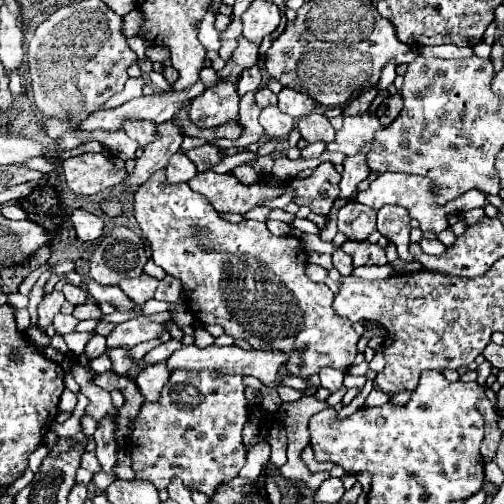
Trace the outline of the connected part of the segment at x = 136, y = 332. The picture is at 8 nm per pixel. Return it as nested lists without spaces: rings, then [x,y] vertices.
[[[158,313],[158,315],[150,315],[150,317],[136,317],[124,323],[118,323],[114,327],[114,331],[106,337],[106,345],[108,349],[116,349],[116,347],[124,347],[130,349],[138,343],[156,339],[162,331],[164,331],[164,323],[170,321],[170,313]]]

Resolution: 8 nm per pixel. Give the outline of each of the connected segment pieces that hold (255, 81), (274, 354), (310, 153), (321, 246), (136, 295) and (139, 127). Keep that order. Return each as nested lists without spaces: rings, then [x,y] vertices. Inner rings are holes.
[[[258,65],[244,69],[244,73],[240,75],[240,81],[238,81],[238,93],[244,95],[248,91],[256,91],[260,87],[260,81],[262,81],[262,75],[260,75]]]
[[[182,345],[178,351],[174,351],[170,355],[170,359],[166,361],[168,369],[210,369],[210,371],[220,371],[220,373],[236,373],[236,375],[252,375],[256,379],[260,379],[266,387],[274,387],[278,390],[282,402],[294,402],[304,396],[302,391],[297,391],[288,386],[279,385],[276,381],[278,369],[284,367],[288,361],[288,355],[282,351],[244,351],[236,345],[230,347],[216,347],[210,345],[206,349],[198,349],[196,345]]]
[[[318,141],[318,143],[310,143],[306,149],[302,149],[302,157],[304,159],[312,159],[312,157],[320,157],[326,149],[326,143],[324,141]]]
[[[303,233],[301,236],[301,241],[304,244],[306,252],[315,251],[321,254],[332,255],[338,249],[338,247],[335,246],[332,242],[325,242],[321,240],[318,234]]]
[[[142,275],[142,277],[136,277],[136,279],[126,279],[126,281],[120,281],[118,287],[134,301],[134,303],[144,303],[148,299],[154,297],[154,291],[158,287],[158,281],[150,275]]]
[[[128,119],[122,123],[122,129],[130,139],[136,139],[140,147],[150,143],[150,137],[154,137],[154,123],[148,119]]]

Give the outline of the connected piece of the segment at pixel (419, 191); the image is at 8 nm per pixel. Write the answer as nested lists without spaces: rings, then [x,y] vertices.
[[[382,173],[378,175],[370,187],[366,191],[358,191],[354,201],[362,203],[362,205],[368,205],[372,209],[380,209],[382,205],[400,205],[404,209],[408,209],[410,217],[416,219],[420,223],[420,229],[422,231],[436,231],[440,233],[442,229],[448,227],[448,215],[456,215],[456,213],[464,213],[468,209],[474,209],[474,207],[484,207],[486,205],[486,195],[484,193],[478,193],[476,189],[470,191],[470,193],[464,193],[462,197],[450,201],[450,205],[444,205],[440,207],[436,201],[434,201],[434,193],[430,193],[430,181],[426,181],[426,177],[418,177],[418,175],[404,175],[404,173]]]

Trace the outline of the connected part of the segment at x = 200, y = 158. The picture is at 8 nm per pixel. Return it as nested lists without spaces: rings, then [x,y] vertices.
[[[206,143],[206,145],[202,145],[202,147],[196,147],[196,149],[188,149],[188,151],[182,151],[194,165],[196,165],[196,169],[198,171],[208,171],[208,169],[212,169],[216,163],[220,163],[222,161],[222,153],[220,153],[220,149],[216,147],[216,145],[212,145],[212,143]]]

